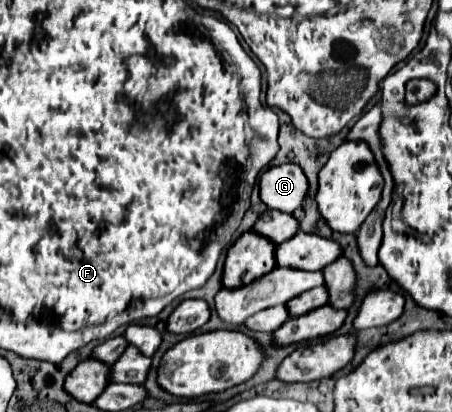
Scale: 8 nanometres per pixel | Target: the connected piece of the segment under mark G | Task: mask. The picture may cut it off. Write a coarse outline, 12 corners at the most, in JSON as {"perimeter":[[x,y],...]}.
{"perimeter":[[297,164],[265,170],[259,188],[269,208],[291,214],[309,182]]}

